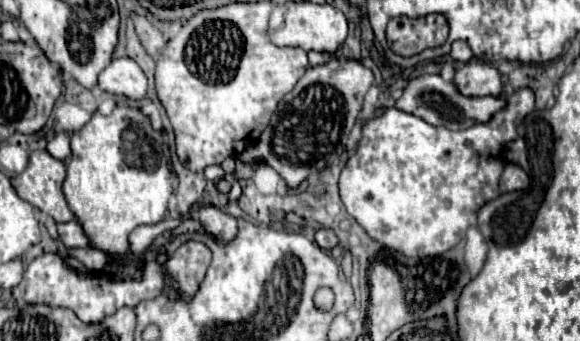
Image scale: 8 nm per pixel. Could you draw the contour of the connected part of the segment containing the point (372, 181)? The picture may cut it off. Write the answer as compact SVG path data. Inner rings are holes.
M530 88L504 92L500 98L506 100L502 110L498 110L486 124L474 124L466 130L438 128L398 108L388 108L384 114L366 122L362 142L356 154L348 158L338 184L340 200L348 214L372 240L404 256L426 258L454 248L470 228L477 228L478 210L498 196L498 178L504 170L500 152L510 140L518 138L518 124L534 110L534 92Z

